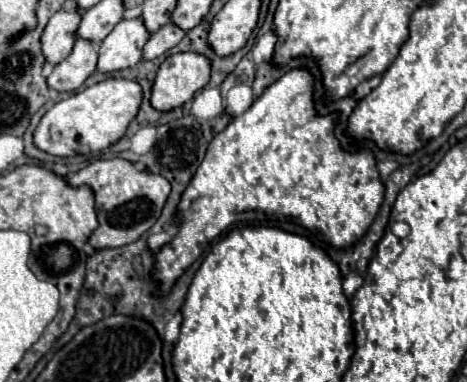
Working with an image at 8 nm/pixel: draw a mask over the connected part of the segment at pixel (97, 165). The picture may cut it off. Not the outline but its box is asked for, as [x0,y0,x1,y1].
[67,158,171,250]

